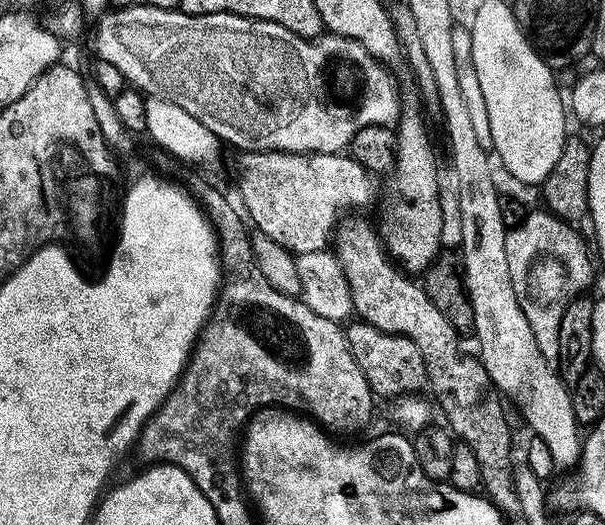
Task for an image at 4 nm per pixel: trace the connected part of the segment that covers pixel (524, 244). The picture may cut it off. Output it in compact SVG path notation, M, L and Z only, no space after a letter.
M542 211L542 213L530 212L525 218L525 221L517 228L510 228L505 234L505 250L507 251L507 267L509 268L509 274L513 277L513 290L517 292L517 297L521 301L521 310L525 312L525 317L529 321L529 325L533 328L533 334L537 340L538 347L541 348L541 354L550 359L556 358L559 354L559 323L561 322L561 316L565 310L566 305L570 301L574 300L578 296L577 293L580 289L585 289L589 285L589 253L585 250L585 245L581 242L581 237L576 233L572 224L566 223L562 218L548 212Z

